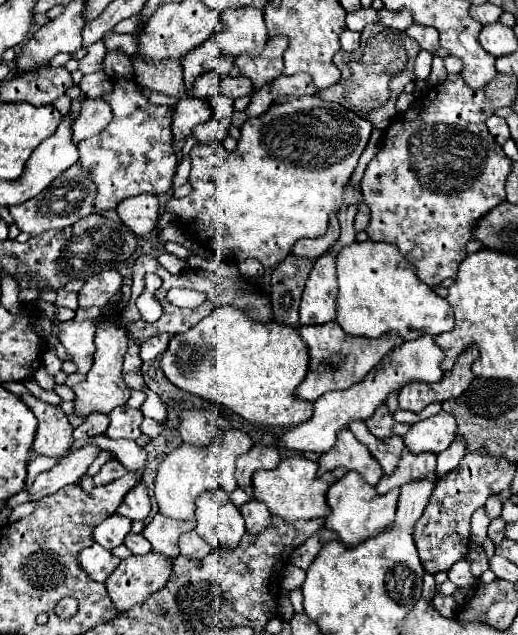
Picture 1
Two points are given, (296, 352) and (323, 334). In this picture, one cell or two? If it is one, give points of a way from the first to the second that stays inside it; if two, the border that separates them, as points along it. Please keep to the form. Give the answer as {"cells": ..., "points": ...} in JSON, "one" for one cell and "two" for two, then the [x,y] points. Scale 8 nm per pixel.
{"cells":"two","points":[[299,327],[300,335],[307,343],[309,349],[310,362],[307,375],[297,388],[296,393],[300,399],[314,403]]}

